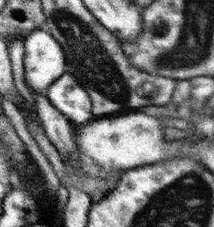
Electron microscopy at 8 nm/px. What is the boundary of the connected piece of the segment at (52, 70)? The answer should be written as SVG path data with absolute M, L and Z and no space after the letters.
M41 28L24 36L24 81L29 91L44 94L47 87L66 73L66 58L60 42Z

